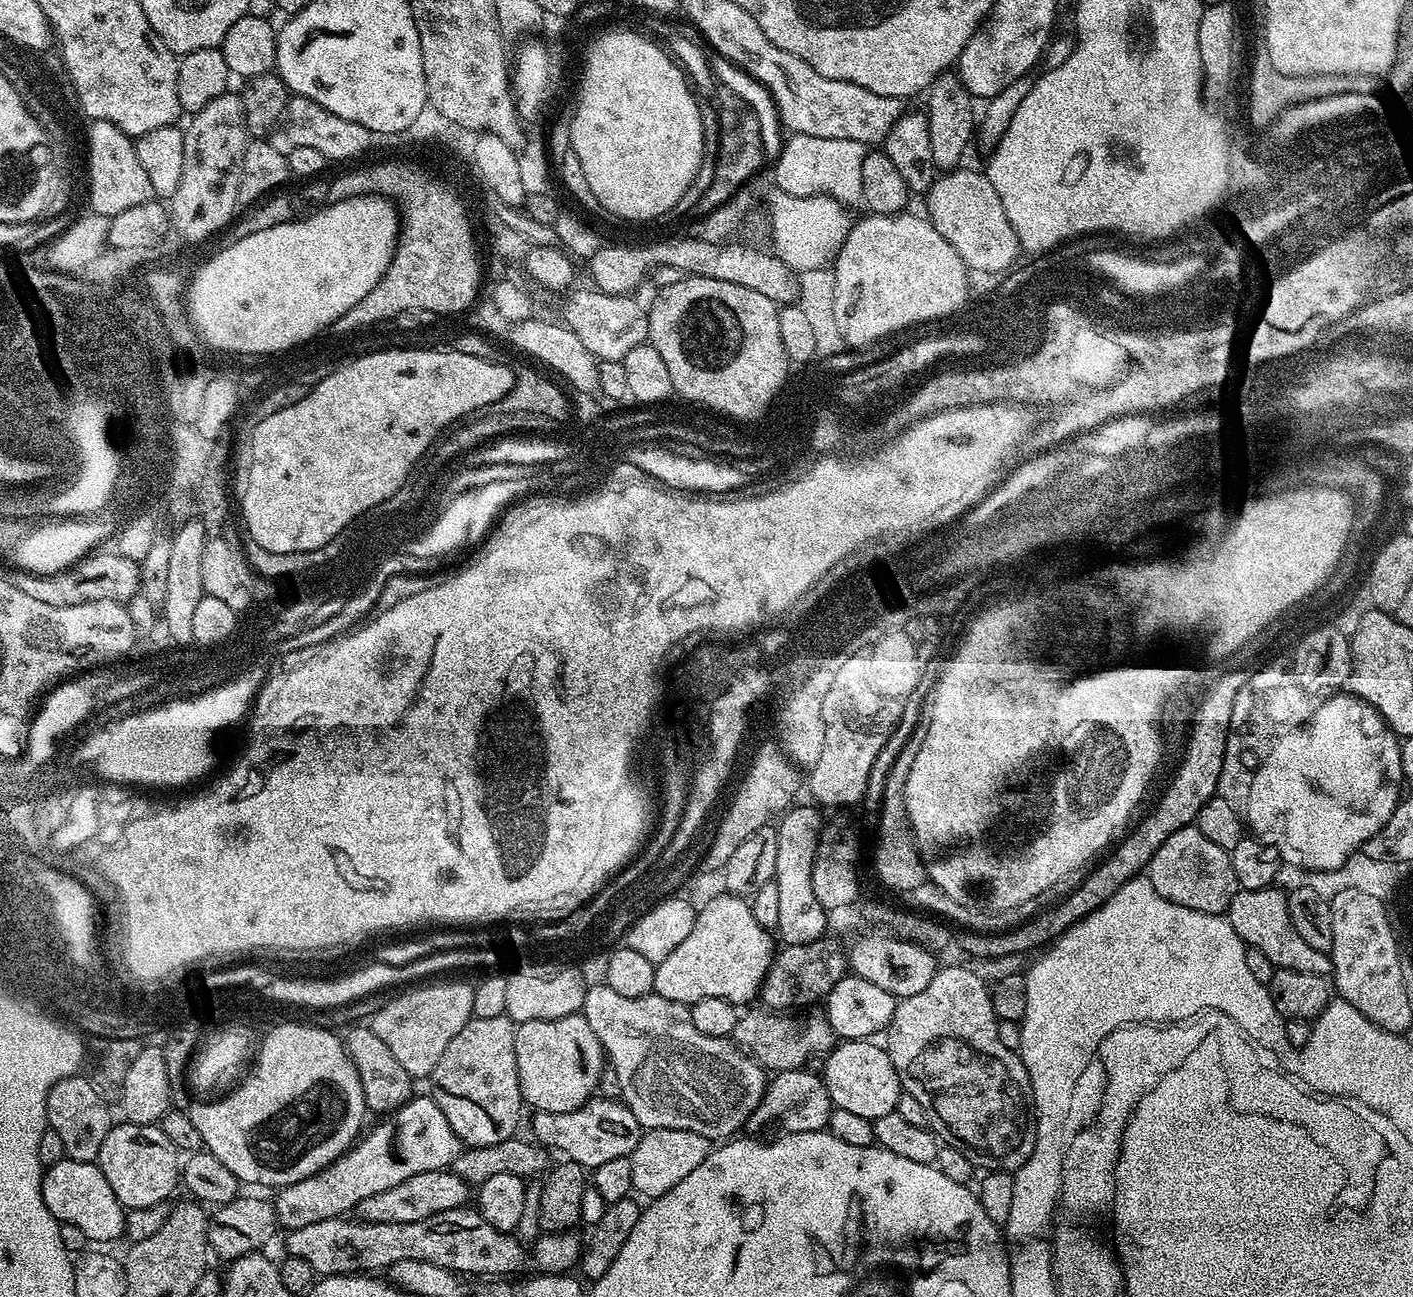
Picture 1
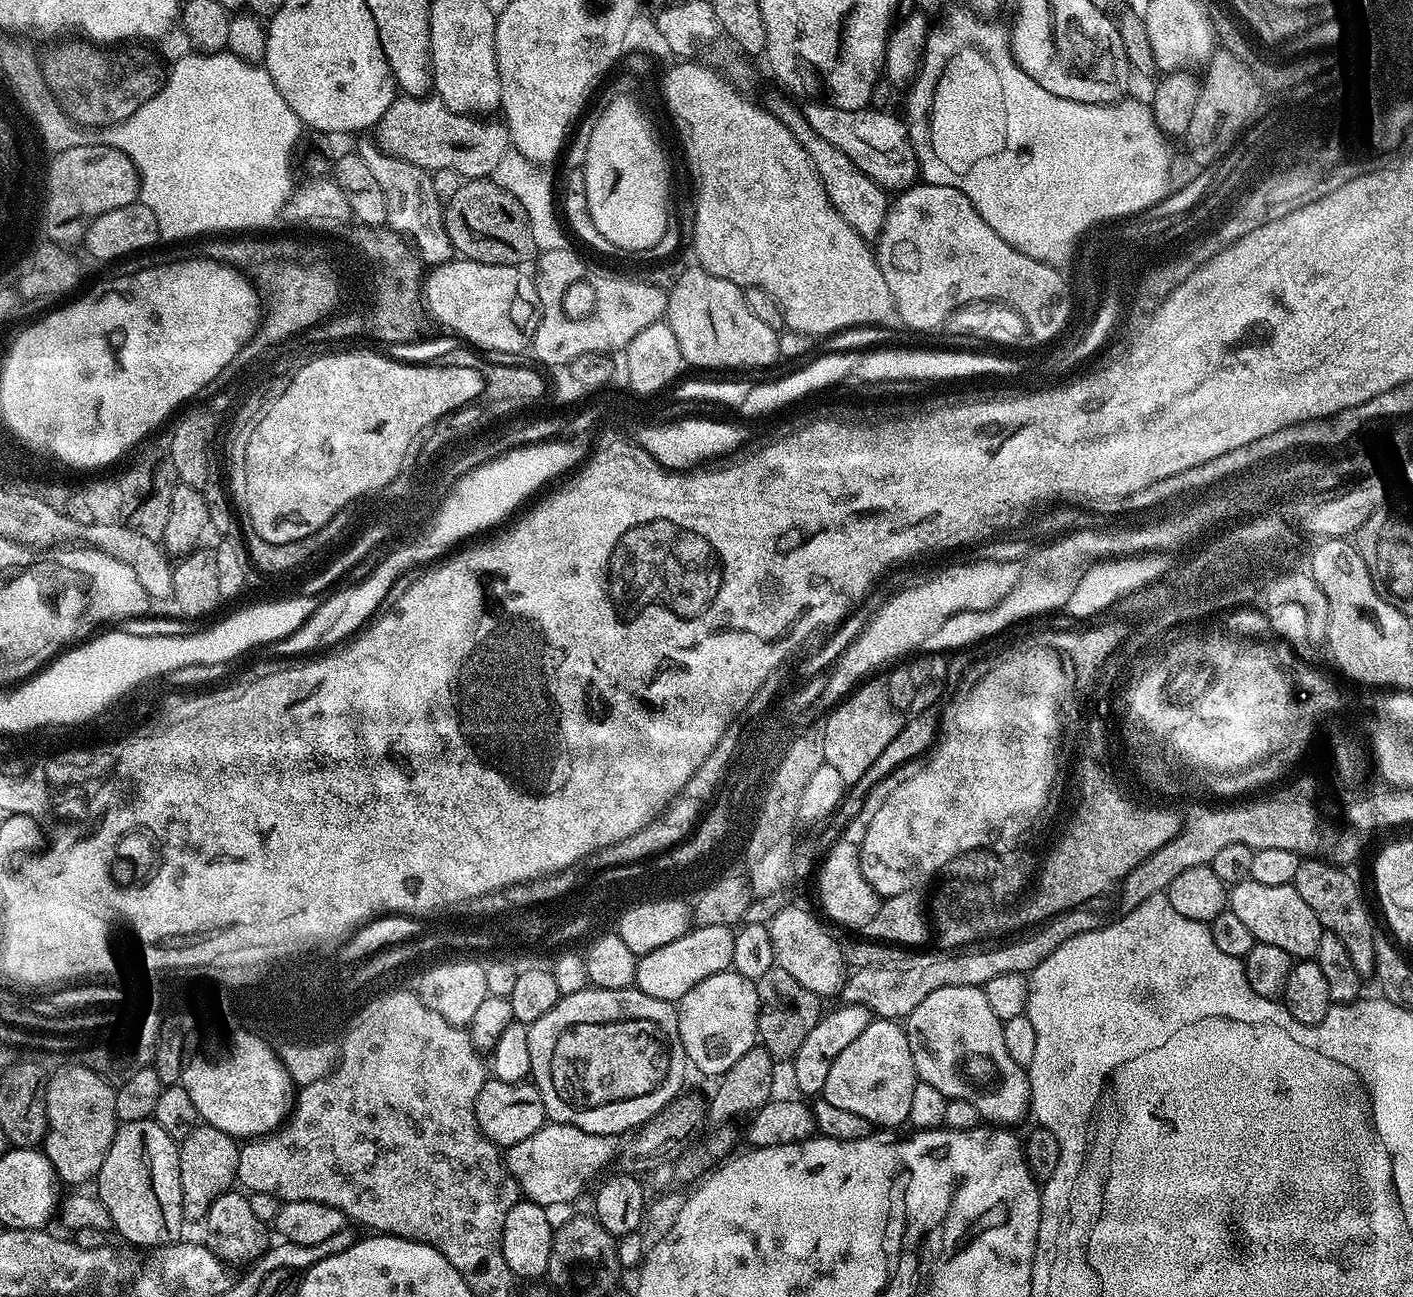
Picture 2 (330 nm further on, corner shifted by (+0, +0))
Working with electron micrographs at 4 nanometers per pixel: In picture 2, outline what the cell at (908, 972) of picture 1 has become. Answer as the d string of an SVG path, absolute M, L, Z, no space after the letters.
M787 906L767 923L770 942L774 946L775 965L786 970L795 981L800 982L819 998L826 998L841 991L846 983L846 965L841 941L836 941L820 925L821 917L804 908Z

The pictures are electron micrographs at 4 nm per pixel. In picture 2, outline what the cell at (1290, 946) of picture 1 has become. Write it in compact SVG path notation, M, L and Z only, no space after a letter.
M1254 879L1240 880L1231 885L1228 894L1227 907L1241 920L1250 930L1250 934L1257 942L1269 943L1270 946L1278 946L1293 958L1312 958L1318 950L1318 942L1322 938L1325 929L1320 927L1320 919L1306 906L1302 894L1298 894L1295 883L1283 884L1282 886L1266 886Z

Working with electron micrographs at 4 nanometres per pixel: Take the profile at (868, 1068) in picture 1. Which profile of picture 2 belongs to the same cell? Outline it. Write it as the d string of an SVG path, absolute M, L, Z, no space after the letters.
M879 1018L873 1019L870 1026L866 1026L866 1030L862 1030L862 1034L858 1034L858 1038L854 1038L854 1042L850 1042L850 1046L846 1046L846 1050L842 1050L842 1054L838 1054L838 1058L834 1058L834 1062L830 1066L830 1074L826 1074L826 1086L822 1093L822 1098L826 1102L830 1102L833 1106L838 1106L838 1110L850 1110L853 1114L862 1114L862 1118L866 1118L874 1126L880 1124L884 1128L896 1128L901 1123L902 1125L907 1121L910 1114L910 1101L914 1095L914 1086L918 1082L916 1075L916 1067L914 1066L914 1058L910 1054L910 1042L908 1041L907 1031L897 1021L881 1020Z

